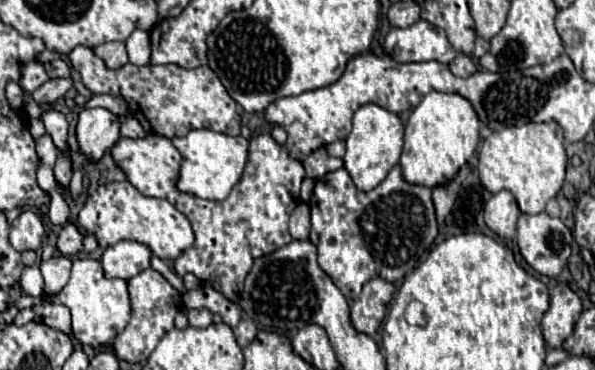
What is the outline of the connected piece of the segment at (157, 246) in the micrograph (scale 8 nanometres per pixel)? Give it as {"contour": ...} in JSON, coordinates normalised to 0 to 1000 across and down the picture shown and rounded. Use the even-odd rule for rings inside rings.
{"contour":[[[188,489],[168,500],[151,538],[131,576],[131,608],[145,630],[161,635],[168,668],[222,646],[249,662],[252,678],[269,700],[296,700],[326,651],[319,597],[292,554],[276,538],[239,527],[218,489]]]}

